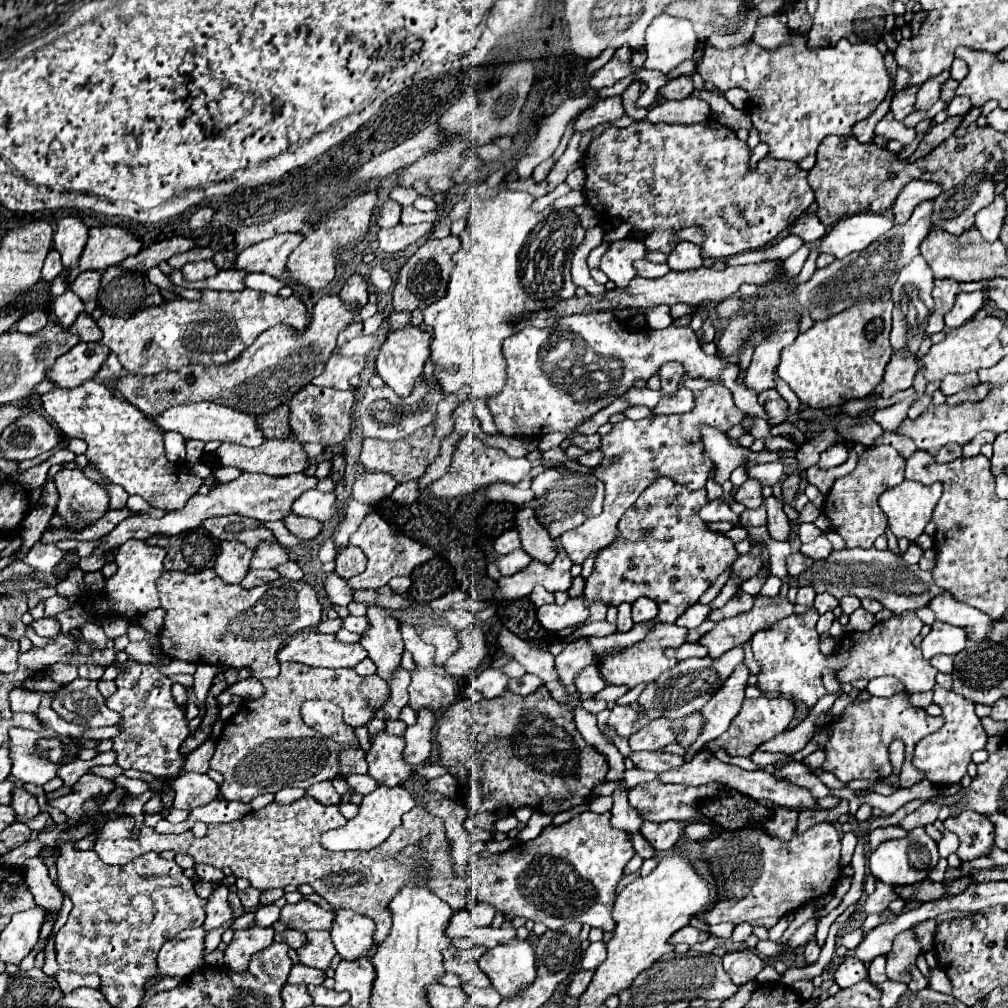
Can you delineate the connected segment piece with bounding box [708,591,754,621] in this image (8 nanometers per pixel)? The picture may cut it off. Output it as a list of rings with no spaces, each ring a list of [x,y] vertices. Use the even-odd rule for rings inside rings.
[[[738,591],[724,607],[712,609],[710,615],[708,615],[708,619],[720,621],[720,619],[726,619],[726,617],[734,617],[734,615],[746,613],[746,611],[752,609],[752,601],[754,601],[752,595],[748,595],[748,593],[744,593],[744,591]]]

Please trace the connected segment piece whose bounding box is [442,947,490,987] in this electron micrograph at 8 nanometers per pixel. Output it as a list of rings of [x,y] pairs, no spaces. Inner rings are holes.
[[[448,947],[442,951],[442,955],[444,955],[444,969],[448,973],[456,973],[462,979],[462,983],[474,981],[476,987],[490,987],[490,979],[478,969],[478,961],[470,957],[468,951]]]

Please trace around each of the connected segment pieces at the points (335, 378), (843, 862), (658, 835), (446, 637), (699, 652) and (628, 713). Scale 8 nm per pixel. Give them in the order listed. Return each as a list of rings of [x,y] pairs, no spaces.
[[[332,353],[332,357],[328,359],[324,371],[314,377],[314,385],[320,387],[332,387],[332,389],[348,389],[348,379],[352,375],[360,375],[364,369],[364,361],[366,357],[342,357]]]
[[[848,832],[841,838],[841,852],[840,852],[840,865],[845,867],[849,865],[854,853],[855,844],[858,838],[854,832]]]
[[[660,821],[660,823],[642,823],[642,835],[644,839],[658,851],[672,849],[682,835],[682,827],[678,821]]]
[[[432,625],[422,631],[422,641],[436,647],[436,665],[444,665],[450,653],[458,649],[458,637],[452,627],[446,625]]]
[[[684,643],[676,649],[676,659],[682,661],[682,659],[690,659],[690,657],[706,657],[708,655],[708,649],[702,647],[700,643]]]
[[[616,705],[612,711],[610,711],[610,717],[608,717],[608,725],[624,739],[628,739],[634,731],[634,723],[636,723],[636,717],[638,713],[630,707],[630,705]]]

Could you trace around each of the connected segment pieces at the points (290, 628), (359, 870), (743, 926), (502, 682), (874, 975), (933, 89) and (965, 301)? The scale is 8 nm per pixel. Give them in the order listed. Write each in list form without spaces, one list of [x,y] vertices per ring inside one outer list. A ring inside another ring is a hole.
[[[204,569],[198,573],[182,573],[182,571],[164,571],[156,581],[162,609],[166,611],[164,627],[160,631],[160,649],[164,655],[190,663],[208,663],[208,665],[226,665],[234,669],[250,669],[252,677],[274,679],[280,673],[280,665],[276,661],[278,649],[286,643],[286,639],[294,637],[298,631],[316,627],[322,617],[322,607],[318,595],[312,585],[306,581],[286,581],[278,577],[266,585],[254,589],[242,589],[240,585],[224,583],[214,569]]]
[[[302,797],[290,805],[276,805],[270,803],[268,807],[260,809],[260,811],[252,811],[248,815],[244,815],[238,821],[232,823],[222,823],[222,825],[210,825],[208,827],[208,835],[204,839],[198,839],[192,835],[192,831],[184,833],[184,835],[160,835],[156,833],[152,827],[144,825],[140,827],[138,837],[132,835],[134,831],[134,817],[118,817],[116,821],[108,821],[106,825],[100,827],[100,833],[94,841],[94,851],[98,853],[98,857],[108,863],[108,865],[124,865],[131,862],[136,857],[154,851],[154,853],[162,853],[166,849],[172,849],[174,853],[188,853],[196,859],[196,863],[206,863],[206,865],[214,865],[218,869],[222,867],[230,867],[232,873],[236,877],[244,877],[250,881],[252,887],[266,891],[266,889],[274,889],[274,887],[286,887],[286,885],[302,885],[308,883],[318,895],[322,895],[328,903],[332,903],[334,909],[352,909],[358,911],[366,917],[370,917],[376,923],[376,931],[374,931],[374,943],[384,941],[384,937],[390,933],[390,909],[388,903],[394,899],[394,895],[398,893],[398,889],[402,889],[402,885],[414,885],[416,877],[418,877],[418,861],[414,857],[402,857],[402,849],[406,845],[420,845],[424,847],[424,841],[428,839],[428,871],[426,871],[426,885],[428,889],[432,889],[432,893],[436,893],[438,897],[442,897],[444,903],[450,905],[450,909],[462,911],[468,909],[470,903],[476,901],[476,881],[472,877],[454,877],[454,861],[450,859],[450,841],[446,841],[446,833],[444,833],[444,825],[440,817],[430,815],[424,807],[414,807],[404,815],[404,823],[394,829],[394,833],[376,849],[370,851],[340,851],[340,853],[332,853],[328,849],[324,849],[320,845],[320,835],[328,829],[336,829],[342,827],[346,823],[346,819],[342,817],[342,813],[338,811],[336,805],[324,807],[320,803],[316,803],[312,797]]]
[[[741,923],[737,925],[731,935],[731,940],[734,942],[743,942],[747,939],[753,931],[753,927],[748,923]]]
[[[484,669],[476,679],[474,679],[474,689],[482,693],[484,699],[494,699],[506,691],[508,677],[500,669]]]
[[[882,955],[882,957],[876,957],[874,961],[872,961],[872,965],[870,965],[870,969],[868,969],[868,975],[870,975],[870,981],[872,983],[882,983],[882,981],[886,981],[888,977],[886,977],[886,971],[884,971],[884,965],[886,965],[886,957]]]
[[[950,69],[940,73],[940,77],[928,79],[926,83],[920,85],[918,97],[916,97],[916,107],[918,109],[930,109],[938,99],[940,99],[940,87],[950,79]]]
[[[974,291],[974,293],[958,293],[954,309],[950,313],[946,313],[944,323],[948,329],[956,329],[960,325],[964,325],[966,321],[970,321],[974,317],[974,313],[982,307],[984,303],[984,293],[982,291]]]

